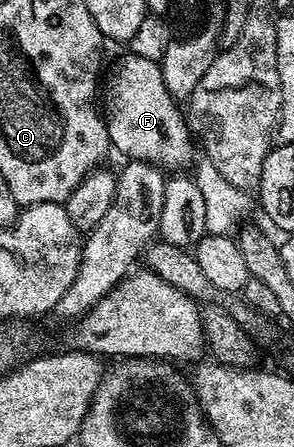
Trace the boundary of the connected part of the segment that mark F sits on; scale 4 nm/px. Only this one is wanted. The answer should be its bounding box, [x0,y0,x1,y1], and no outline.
[102,52,194,172]

